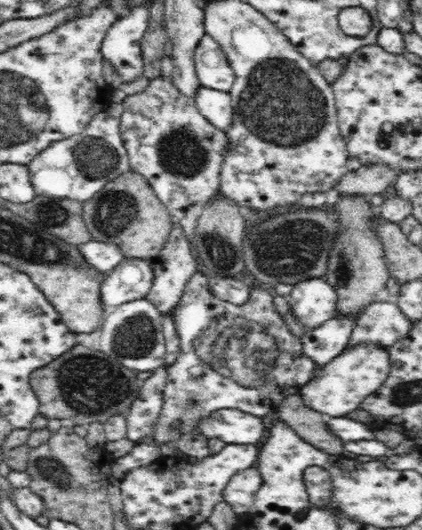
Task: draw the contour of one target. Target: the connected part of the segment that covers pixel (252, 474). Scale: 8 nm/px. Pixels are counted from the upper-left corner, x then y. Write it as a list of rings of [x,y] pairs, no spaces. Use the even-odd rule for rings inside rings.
[[[257,466],[241,471],[225,488],[224,500],[238,513],[249,513],[254,497],[263,485],[263,476]]]

